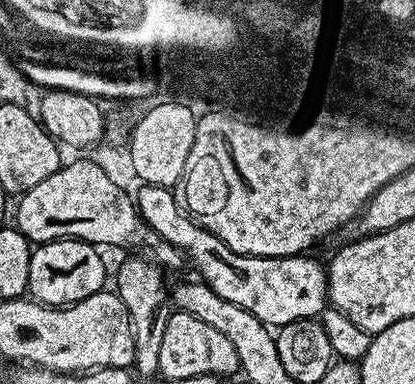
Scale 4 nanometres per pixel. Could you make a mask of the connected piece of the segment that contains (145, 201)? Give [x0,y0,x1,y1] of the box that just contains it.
[136,184,328,327]

